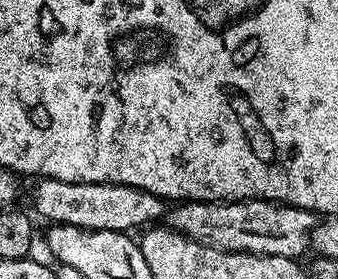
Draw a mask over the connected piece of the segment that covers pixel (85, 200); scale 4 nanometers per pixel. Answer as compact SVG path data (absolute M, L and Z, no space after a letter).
M39 178L34 187L34 207L43 215L50 219L51 224L67 223L73 227L84 227L87 231L120 231L123 233L133 232L133 227L137 229L145 228L153 224L162 214L168 211L167 200L161 199L159 195L153 195L147 191L141 191L138 187L125 187L119 183L69 183L59 179Z

